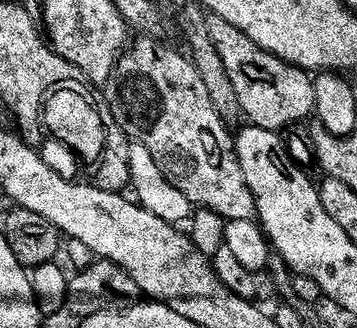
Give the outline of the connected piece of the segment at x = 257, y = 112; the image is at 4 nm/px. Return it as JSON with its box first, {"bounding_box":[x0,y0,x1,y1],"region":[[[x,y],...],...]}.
{"bounding_box":[208,17,316,132],"region":[[[215,17],[208,20],[210,41],[214,43],[214,47],[218,49],[218,54],[222,57],[222,62],[229,73],[230,81],[233,82],[234,90],[238,95],[238,102],[243,111],[243,118],[247,120],[251,126],[264,127],[268,131],[279,132],[280,127],[283,129],[291,129],[305,122],[304,118],[311,116],[316,110],[316,102],[314,101],[314,79],[309,72],[304,71],[301,67],[290,65],[286,61],[282,61],[278,57],[274,57],[270,53],[266,53],[258,45],[254,45],[252,41],[244,33],[238,29],[234,29],[232,25]]]}

